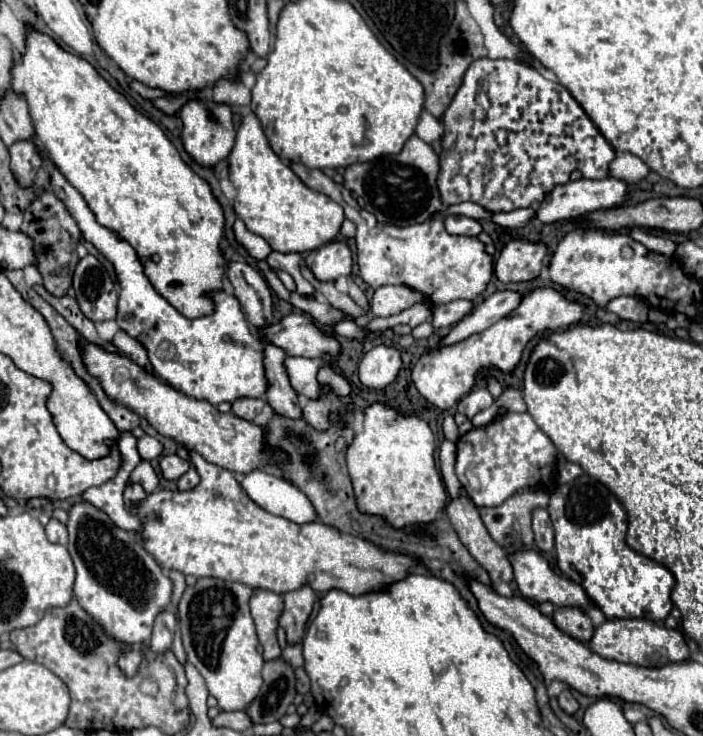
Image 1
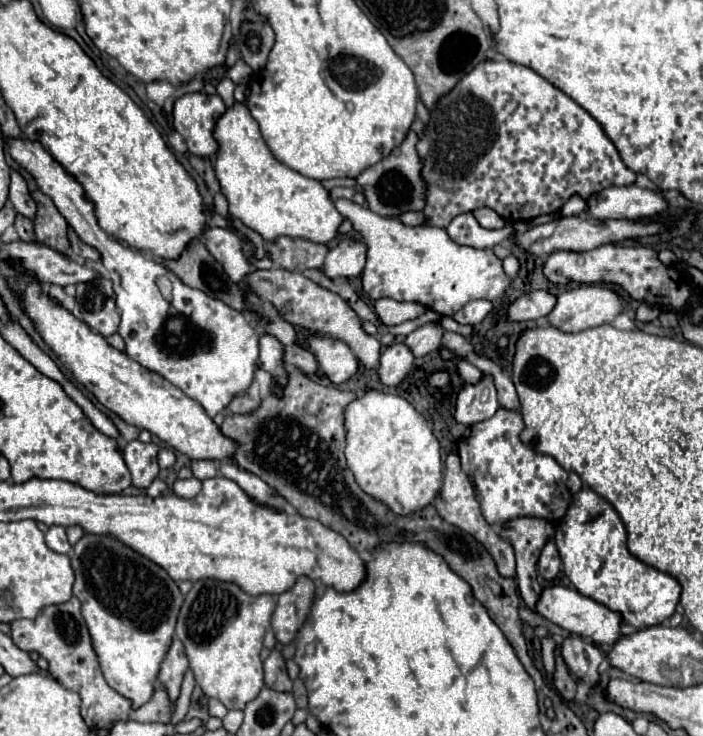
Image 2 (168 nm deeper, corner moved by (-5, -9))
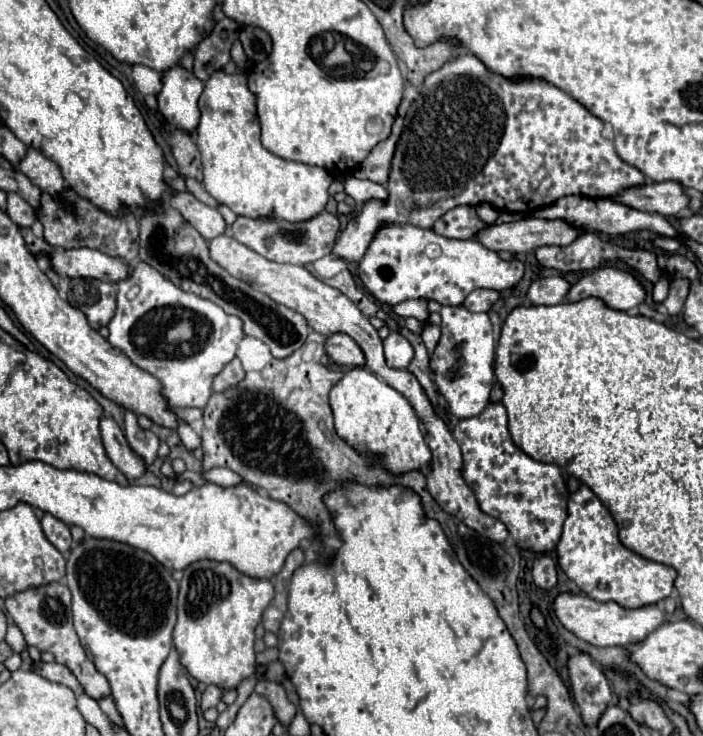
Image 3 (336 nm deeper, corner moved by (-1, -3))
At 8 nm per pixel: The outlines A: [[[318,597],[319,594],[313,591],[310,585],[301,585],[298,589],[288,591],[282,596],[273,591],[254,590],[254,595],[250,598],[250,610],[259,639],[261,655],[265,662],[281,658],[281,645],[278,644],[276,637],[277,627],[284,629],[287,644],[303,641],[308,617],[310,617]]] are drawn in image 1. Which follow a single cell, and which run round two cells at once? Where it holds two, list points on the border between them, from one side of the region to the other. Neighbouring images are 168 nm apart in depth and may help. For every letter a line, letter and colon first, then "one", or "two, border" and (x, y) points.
A: two, border (282, 596), (282, 609), (277, 617), (279, 626)

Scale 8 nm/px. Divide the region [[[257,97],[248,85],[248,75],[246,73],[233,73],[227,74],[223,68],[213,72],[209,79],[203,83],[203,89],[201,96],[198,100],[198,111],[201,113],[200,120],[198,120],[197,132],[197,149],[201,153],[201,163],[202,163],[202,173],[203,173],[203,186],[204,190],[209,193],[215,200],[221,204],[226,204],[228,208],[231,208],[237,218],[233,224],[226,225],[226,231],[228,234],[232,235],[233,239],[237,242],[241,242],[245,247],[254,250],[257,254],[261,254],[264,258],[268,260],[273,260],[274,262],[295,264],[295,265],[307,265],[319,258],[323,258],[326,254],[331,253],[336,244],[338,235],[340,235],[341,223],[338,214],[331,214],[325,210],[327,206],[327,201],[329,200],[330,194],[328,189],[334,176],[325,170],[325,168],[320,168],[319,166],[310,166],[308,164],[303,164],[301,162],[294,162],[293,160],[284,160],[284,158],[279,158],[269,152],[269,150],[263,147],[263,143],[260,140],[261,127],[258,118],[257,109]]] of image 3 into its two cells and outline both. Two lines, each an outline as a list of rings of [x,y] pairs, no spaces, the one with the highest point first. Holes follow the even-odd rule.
[[[223,68],[220,70],[216,70],[213,72],[209,79],[207,79],[203,83],[203,89],[201,96],[199,96],[198,100],[198,111],[201,113],[200,120],[198,120],[198,126],[196,129],[197,132],[197,149],[201,153],[201,163],[202,163],[202,173],[203,173],[203,186],[204,190],[209,193],[215,200],[221,204],[226,204],[228,208],[231,208],[235,214],[240,216],[249,216],[249,217],[257,217],[257,216],[265,216],[269,214],[272,217],[280,218],[280,220],[287,221],[301,221],[301,220],[309,220],[309,217],[317,216],[318,213],[323,212],[327,206],[327,201],[329,200],[330,194],[328,193],[328,189],[332,180],[334,180],[334,176],[325,170],[325,168],[320,168],[319,166],[310,166],[308,164],[303,164],[301,162],[294,162],[293,160],[284,160],[284,158],[279,158],[279,156],[275,156],[269,152],[269,150],[263,147],[263,143],[260,140],[261,127],[258,118],[258,109],[257,109],[257,97],[254,94],[248,85],[248,75],[246,73],[233,73],[227,74]]]
[[[327,210],[309,217],[309,220],[287,221],[265,216],[249,217],[237,215],[233,224],[226,225],[226,231],[233,239],[274,262],[307,265],[331,253],[340,235],[341,223],[338,214]]]

